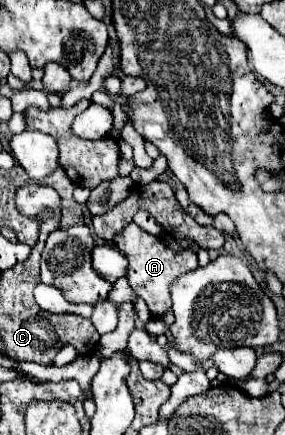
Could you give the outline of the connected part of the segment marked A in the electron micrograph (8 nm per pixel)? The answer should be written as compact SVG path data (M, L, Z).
M130 222L120 234L114 236L114 244L116 248L128 258L130 262L130 268L128 268L128 282L132 286L132 290L146 300L152 316L160 316L164 314L170 306L172 306L172 300L170 300L170 282L174 282L174 278L198 268L198 258L192 250L182 250L182 252L176 252L172 250L164 240L160 240L158 236L152 236L148 232L144 232L138 224Z

